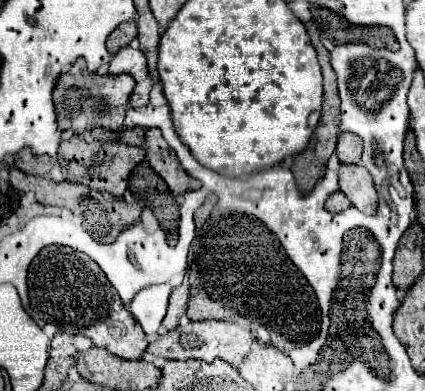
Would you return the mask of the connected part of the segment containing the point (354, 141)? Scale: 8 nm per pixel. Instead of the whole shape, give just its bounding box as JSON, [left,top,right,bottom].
[336,133,362,163]

